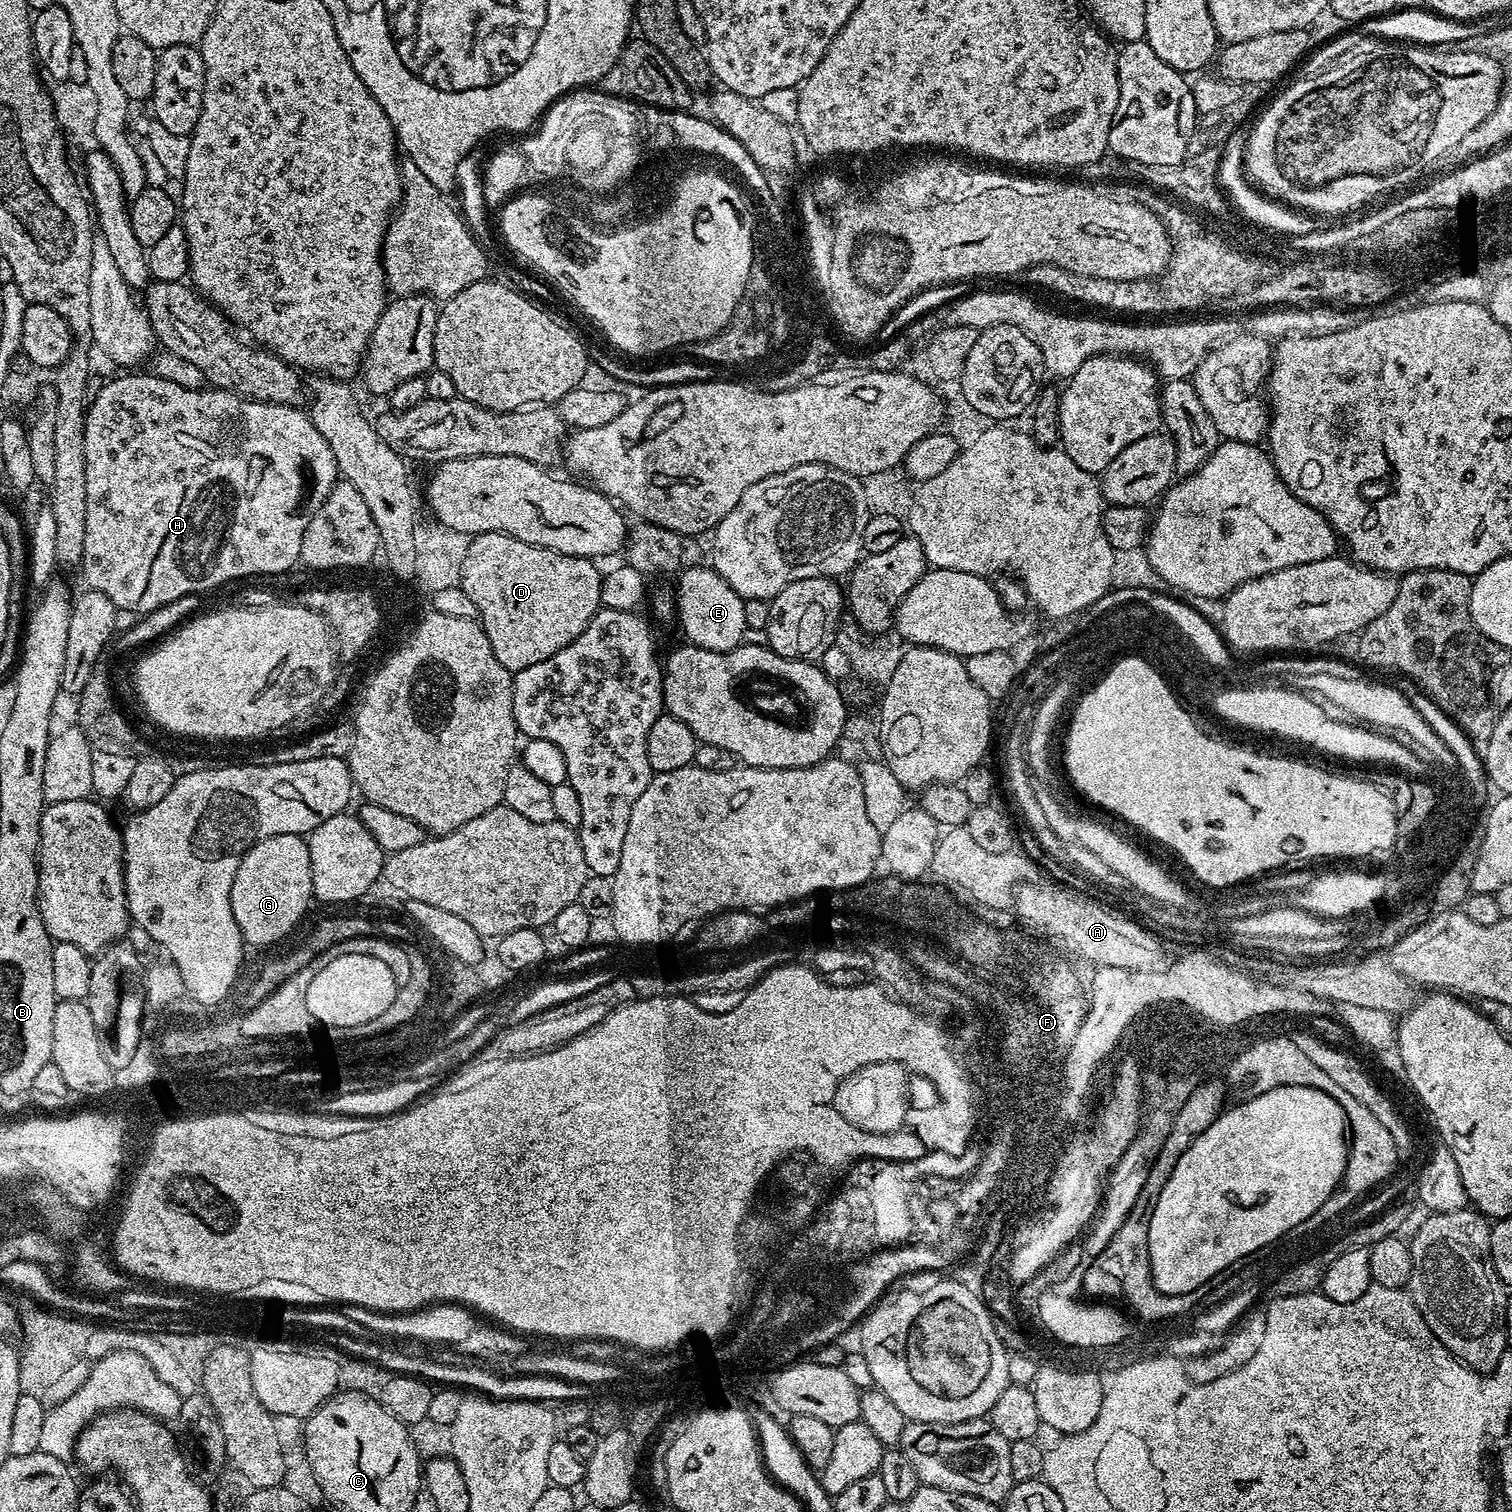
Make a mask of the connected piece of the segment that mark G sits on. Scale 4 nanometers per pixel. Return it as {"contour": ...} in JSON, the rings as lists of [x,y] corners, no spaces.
{"contour":[[[278,834],[274,838],[266,838],[262,842],[255,844],[238,866],[238,874],[234,874],[234,886],[230,886],[230,908],[234,910],[234,920],[238,922],[238,928],[244,936],[245,945],[252,944],[276,944],[283,936],[288,936],[296,928],[296,923],[308,912],[308,903],[313,903],[312,895],[312,867],[310,866],[310,850],[308,842],[304,836],[295,836],[294,834]]]}

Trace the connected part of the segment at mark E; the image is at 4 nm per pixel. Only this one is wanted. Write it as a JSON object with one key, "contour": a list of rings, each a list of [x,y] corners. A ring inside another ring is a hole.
{"contour":[[[711,566],[686,568],[679,573],[674,595],[674,610],[680,614],[683,639],[696,648],[729,652],[744,643],[746,624],[744,600]]]}

